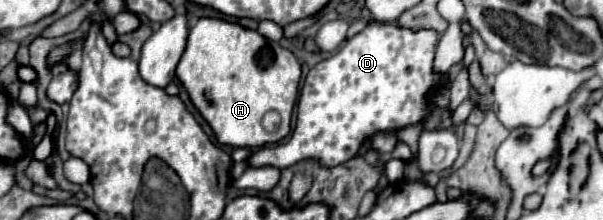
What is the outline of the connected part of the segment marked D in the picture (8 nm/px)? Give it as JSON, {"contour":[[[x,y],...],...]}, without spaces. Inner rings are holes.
{"contour":[[[369,22],[359,34],[347,40],[347,44],[331,58],[319,62],[313,66],[305,78],[305,84],[301,88],[301,98],[297,106],[297,118],[299,126],[293,130],[293,136],[289,142],[279,144],[275,148],[261,148],[255,154],[249,156],[251,168],[289,168],[305,158],[317,158],[323,166],[337,166],[341,162],[347,162],[359,152],[359,146],[365,138],[379,130],[401,130],[409,124],[415,124],[423,120],[429,112],[427,104],[427,92],[431,88],[441,86],[443,76],[433,72],[433,56],[437,46],[437,34],[431,30],[411,32],[401,30],[395,26],[381,26],[375,22]]]}

